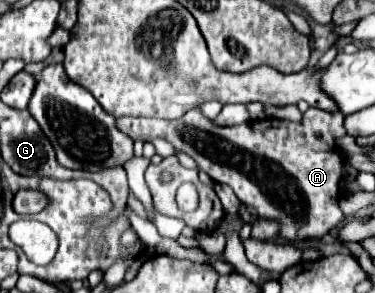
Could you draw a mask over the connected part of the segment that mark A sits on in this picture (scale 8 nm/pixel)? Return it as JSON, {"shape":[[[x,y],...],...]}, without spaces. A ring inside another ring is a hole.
{"shape":[[[200,107],[190,109],[180,119],[154,119],[154,117],[116,117],[116,127],[126,133],[128,137],[150,141],[150,139],[166,139],[172,147],[184,151],[190,155],[216,183],[226,183],[234,189],[238,199],[244,205],[252,205],[260,217],[274,219],[282,225],[280,237],[284,241],[300,241],[300,239],[312,239],[312,237],[324,237],[330,229],[338,227],[344,221],[344,215],[338,207],[338,185],[340,185],[340,173],[342,173],[342,157],[336,151],[334,139],[346,135],[342,129],[344,115],[342,113],[330,113],[316,107],[310,107],[304,113],[304,119],[300,123],[284,121],[266,117],[262,121],[248,121],[242,125],[232,127],[220,127],[212,119],[204,117]]]}

